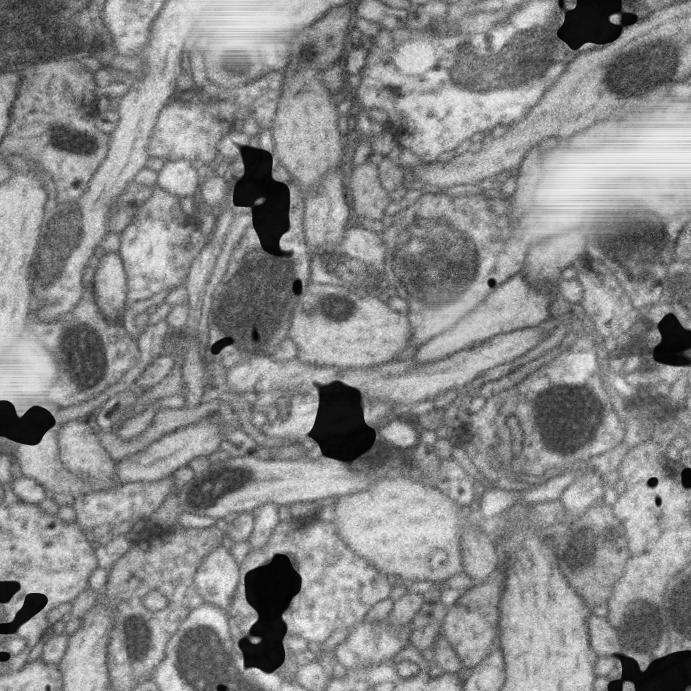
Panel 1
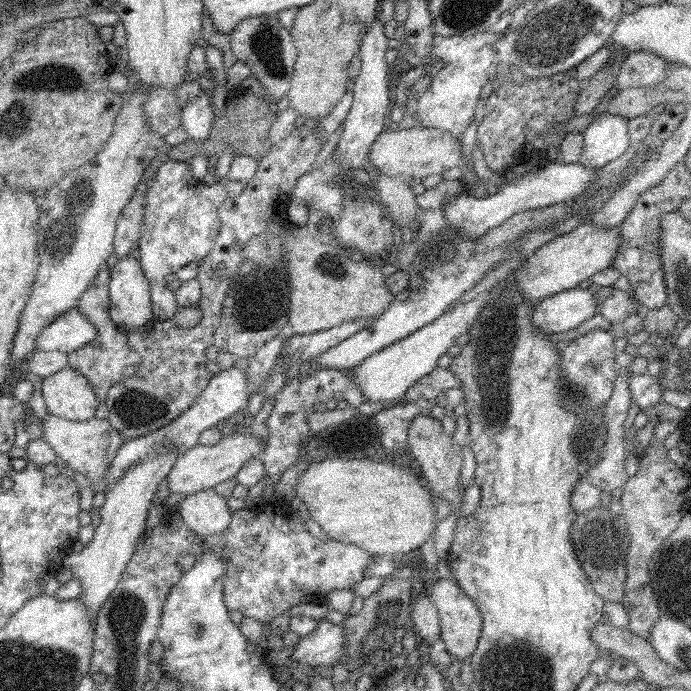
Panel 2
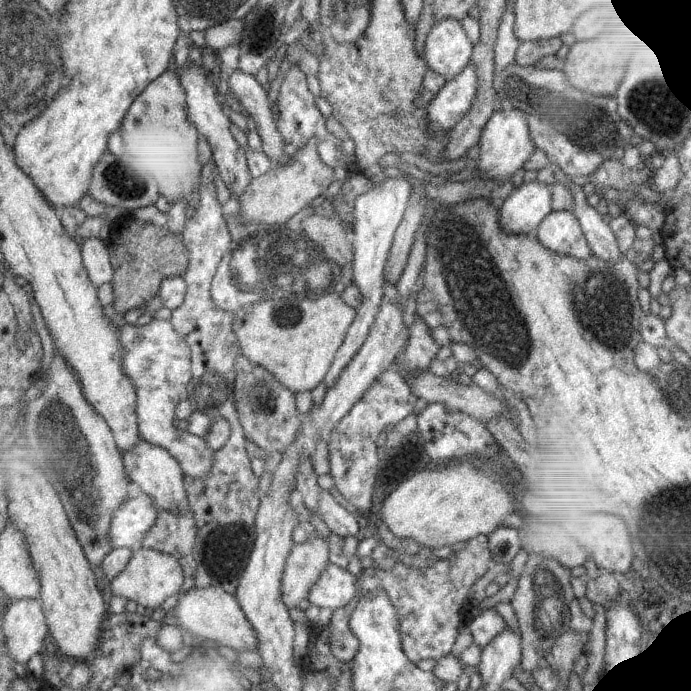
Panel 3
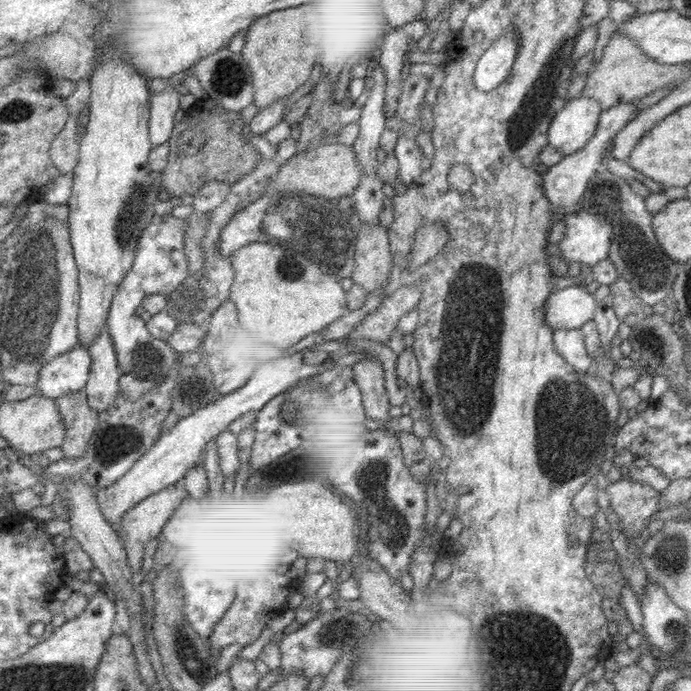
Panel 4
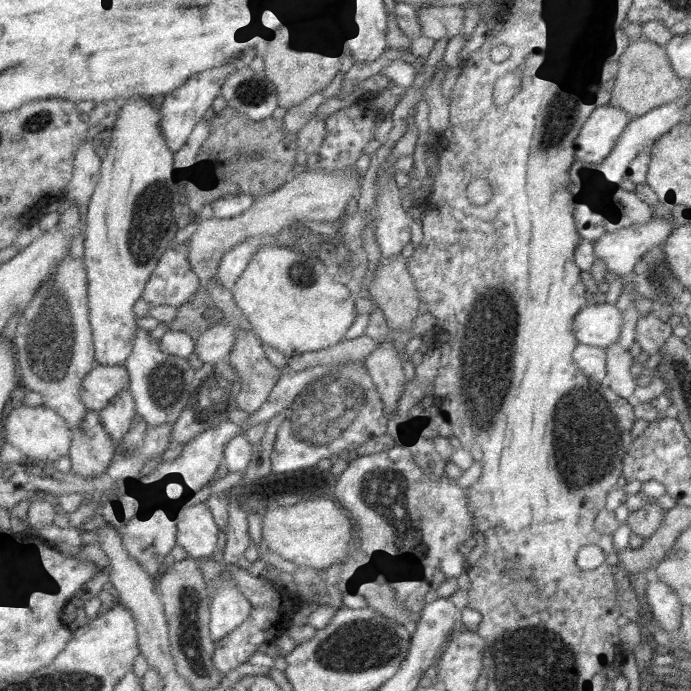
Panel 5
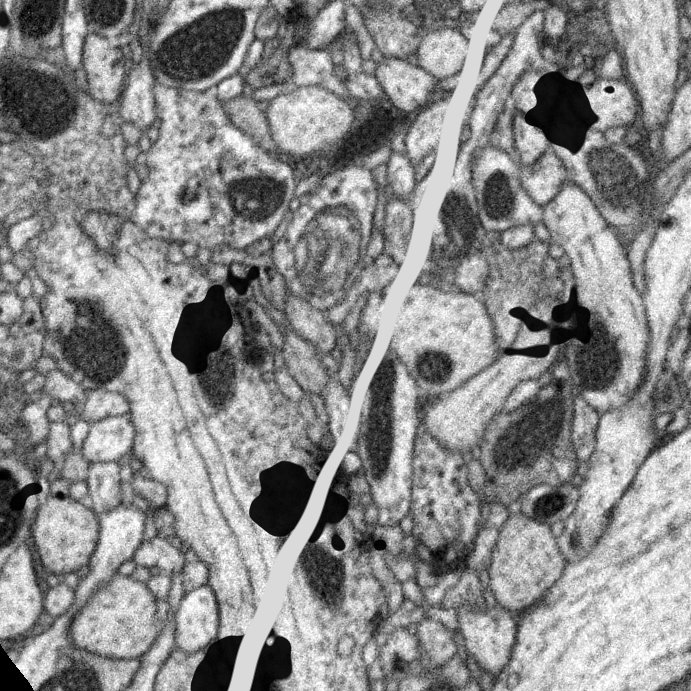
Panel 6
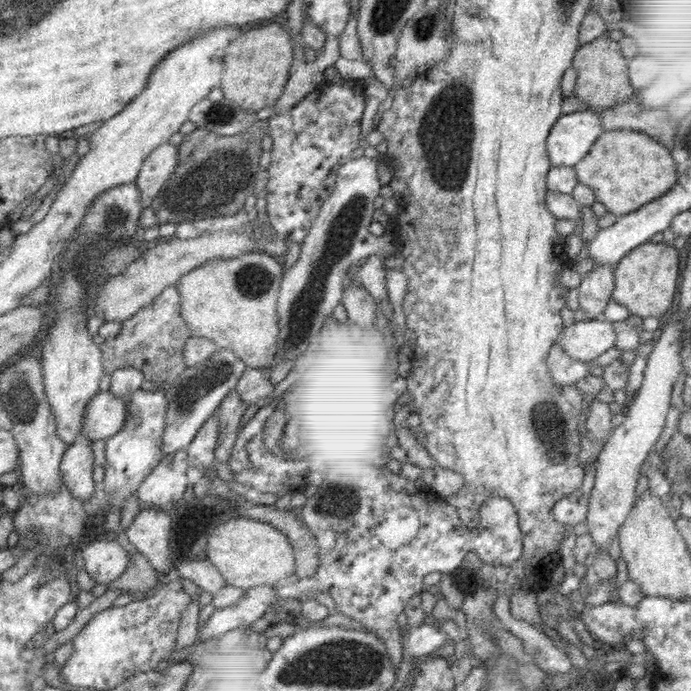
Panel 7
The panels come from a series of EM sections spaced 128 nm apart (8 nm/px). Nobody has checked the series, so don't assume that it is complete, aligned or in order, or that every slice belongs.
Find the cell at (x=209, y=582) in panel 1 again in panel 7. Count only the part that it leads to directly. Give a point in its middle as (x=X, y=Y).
(x=149, y=534)

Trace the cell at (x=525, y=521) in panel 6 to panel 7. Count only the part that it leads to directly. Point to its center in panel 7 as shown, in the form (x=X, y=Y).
(x=259, y=64)

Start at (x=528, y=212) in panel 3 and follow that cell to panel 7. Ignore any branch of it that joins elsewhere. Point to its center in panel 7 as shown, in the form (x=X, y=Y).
(x=585, y=340)

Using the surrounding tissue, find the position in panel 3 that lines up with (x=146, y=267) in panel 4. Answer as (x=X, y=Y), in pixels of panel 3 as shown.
(x=156, y=386)

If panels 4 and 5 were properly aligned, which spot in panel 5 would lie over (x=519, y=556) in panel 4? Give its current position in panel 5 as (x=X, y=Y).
(x=534, y=571)

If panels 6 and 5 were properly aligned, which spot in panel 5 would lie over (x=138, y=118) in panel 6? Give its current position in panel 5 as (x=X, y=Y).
(x=449, y=610)

